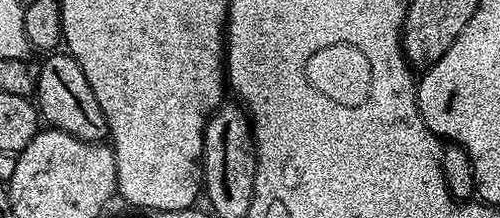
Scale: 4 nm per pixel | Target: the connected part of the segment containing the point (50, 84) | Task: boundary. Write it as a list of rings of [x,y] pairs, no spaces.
[[[55,51],[42,58],[39,69],[37,65],[37,80],[35,82],[34,100],[42,120],[52,129],[60,129],[82,141],[102,142],[108,136],[107,120],[101,111],[101,103],[97,103],[97,95],[93,95],[93,87],[89,87],[89,79],[85,79],[85,71],[66,51]]]

